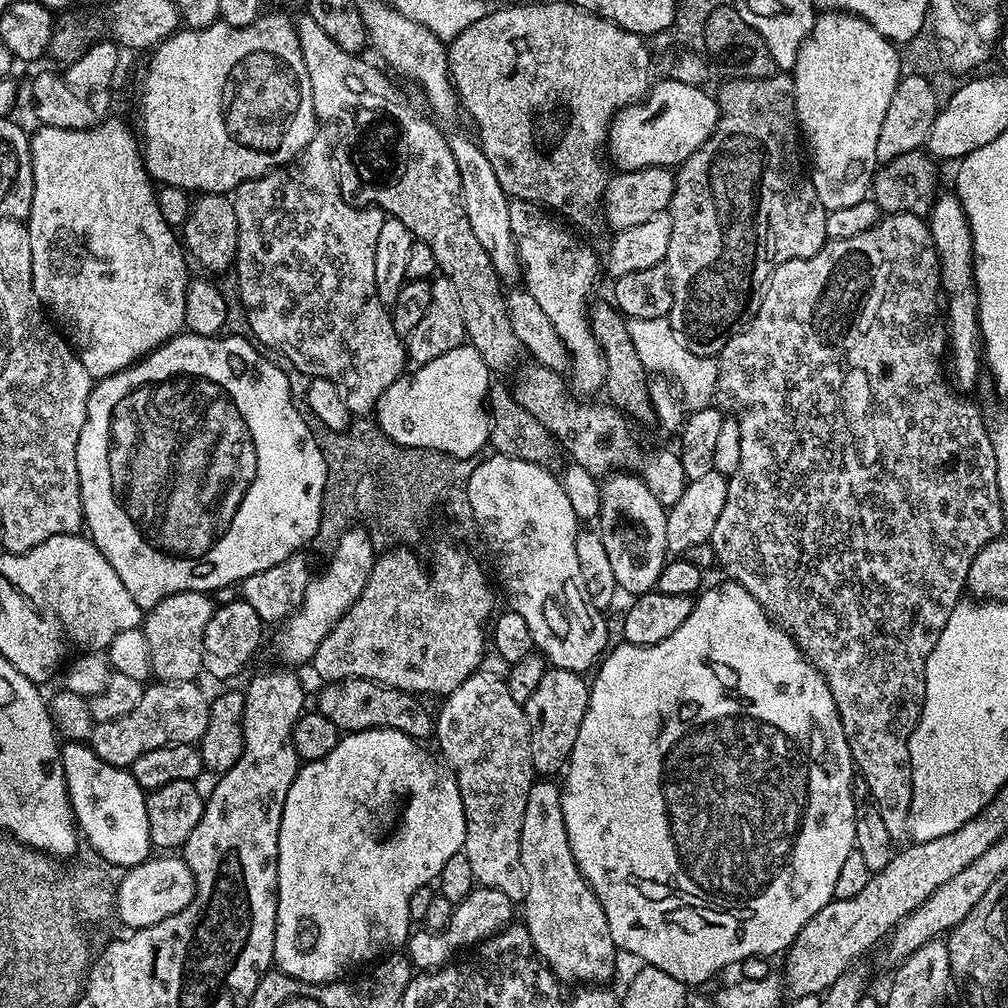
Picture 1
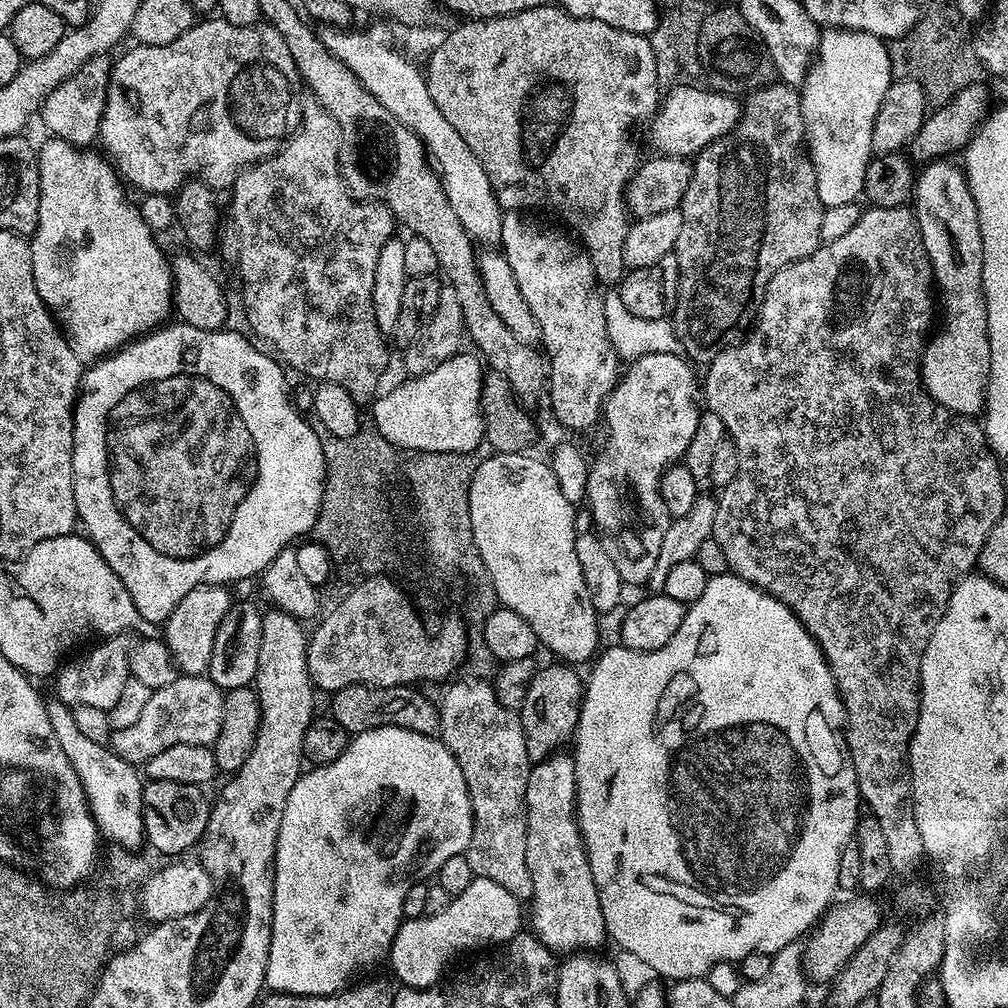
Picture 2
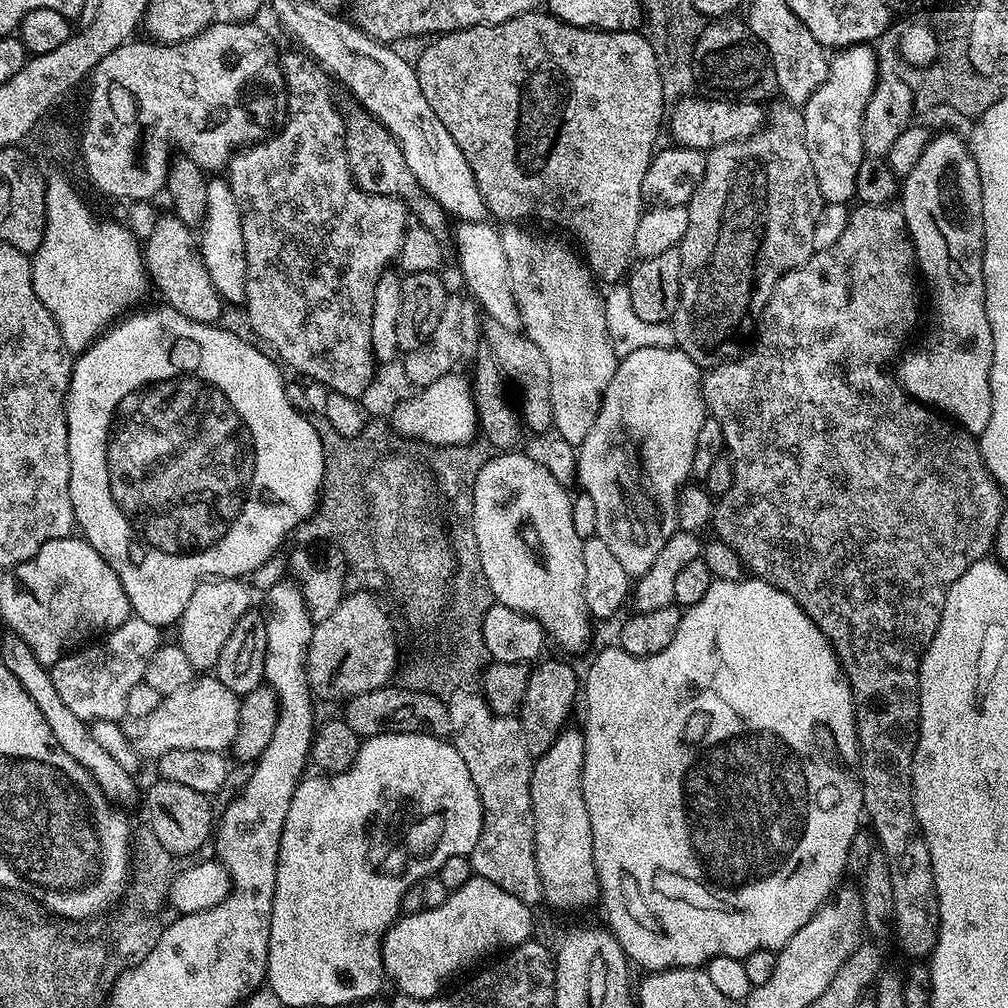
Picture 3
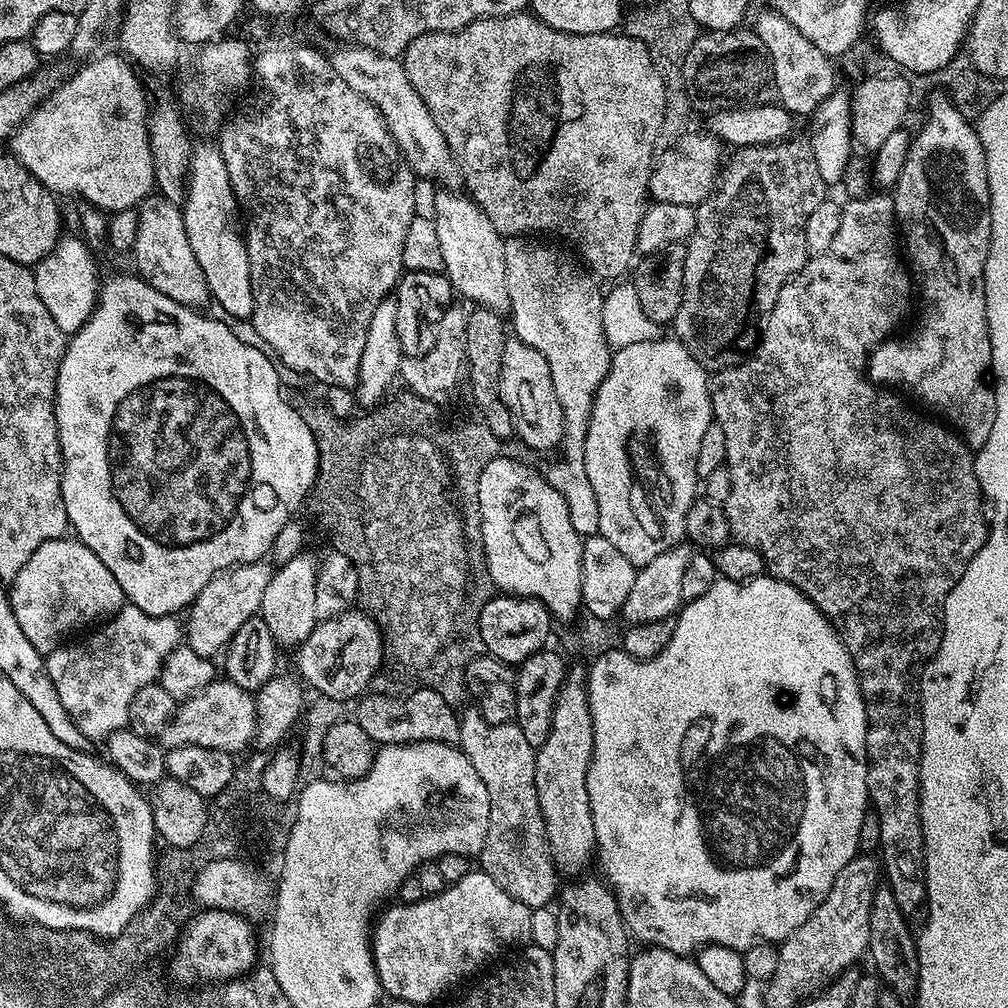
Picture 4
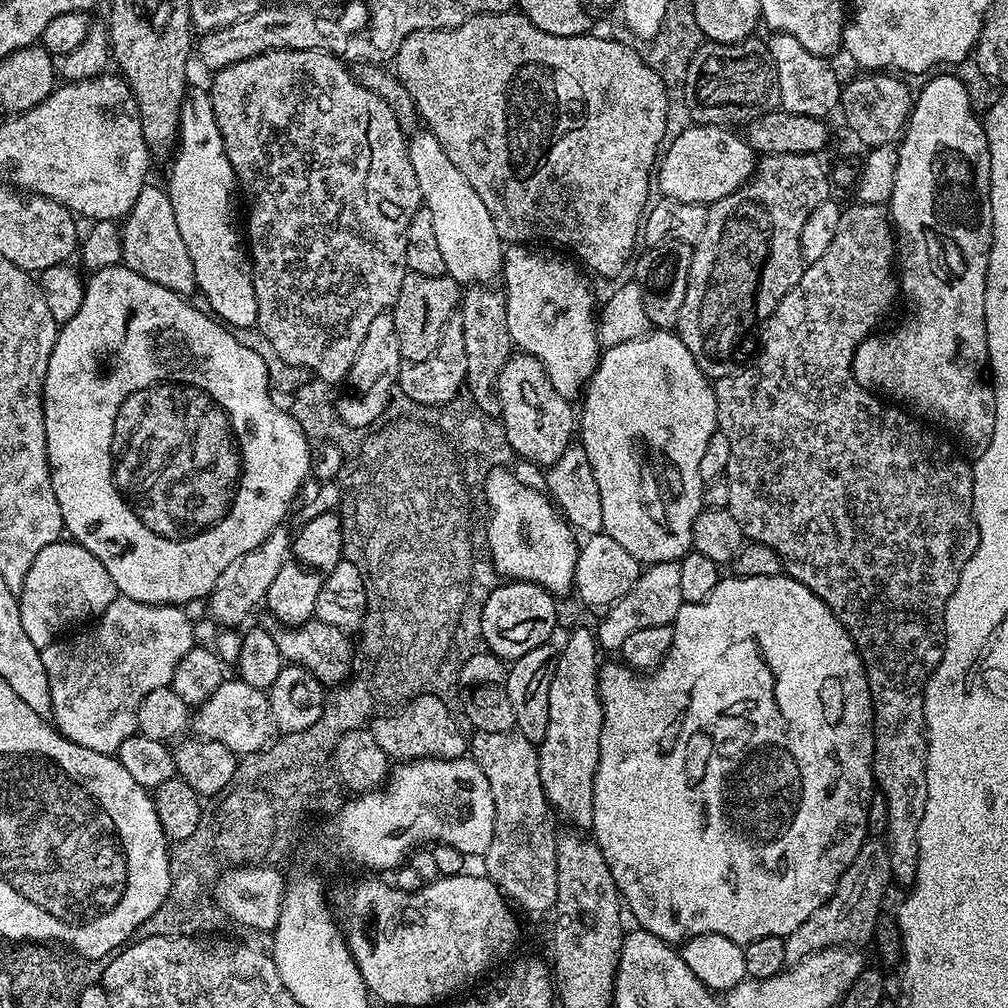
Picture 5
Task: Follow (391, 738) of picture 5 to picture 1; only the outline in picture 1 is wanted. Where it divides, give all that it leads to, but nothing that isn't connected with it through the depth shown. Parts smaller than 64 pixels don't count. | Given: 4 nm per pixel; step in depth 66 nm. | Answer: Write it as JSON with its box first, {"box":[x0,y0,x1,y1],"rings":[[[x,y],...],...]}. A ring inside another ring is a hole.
{"box":[317,679,435,740],"rings":[[[346,679],[325,683],[319,696],[317,711],[333,722],[337,731],[343,733],[361,732],[364,729],[402,729],[415,740],[426,740],[435,731],[435,719],[417,700],[413,693],[397,688],[386,688],[375,681]]]}

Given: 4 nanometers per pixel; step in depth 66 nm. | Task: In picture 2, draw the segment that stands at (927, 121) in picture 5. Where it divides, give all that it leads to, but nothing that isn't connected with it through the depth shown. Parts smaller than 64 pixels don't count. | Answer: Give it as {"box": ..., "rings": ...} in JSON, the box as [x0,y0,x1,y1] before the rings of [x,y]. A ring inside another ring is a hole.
{"box":[914,158,990,417],"rings":[[[941,158],[925,163],[924,169],[919,169],[916,186],[914,189],[914,211],[918,230],[922,234],[922,246],[926,246],[926,254],[930,258],[932,267],[932,279],[938,285],[938,300],[944,303],[944,325],[925,343],[924,355],[920,357],[920,383],[946,410],[957,412],[960,416],[979,417],[986,407],[986,397],[988,395],[988,375],[990,374],[990,338],[988,337],[988,319],[986,318],[986,298],[984,297],[984,283],[982,282],[982,262],[984,261],[984,251],[982,250],[982,230],[978,222],[978,210],[974,206],[974,198],[970,194],[970,186],[963,171],[959,167],[952,165],[953,161],[948,158]]]}

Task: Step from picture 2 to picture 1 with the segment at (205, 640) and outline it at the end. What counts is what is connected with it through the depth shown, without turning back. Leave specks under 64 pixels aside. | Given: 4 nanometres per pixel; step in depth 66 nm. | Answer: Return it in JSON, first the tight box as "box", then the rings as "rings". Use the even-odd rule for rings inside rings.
{"box":[142,592,214,682],"rings":[[[179,592],[162,598],[143,617],[142,631],[146,642],[150,644],[150,662],[152,676],[160,682],[175,682],[178,680],[195,681],[196,675],[202,672],[202,638],[206,634],[206,622],[210,622],[214,601],[211,595],[202,592]]]}

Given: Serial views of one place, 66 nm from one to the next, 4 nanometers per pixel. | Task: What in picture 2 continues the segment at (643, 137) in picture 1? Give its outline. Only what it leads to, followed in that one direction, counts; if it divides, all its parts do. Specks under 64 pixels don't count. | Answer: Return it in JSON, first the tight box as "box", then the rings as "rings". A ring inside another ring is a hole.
{"box":[648,84,742,157],"rings":[[[677,84],[663,93],[662,103],[656,109],[648,128],[648,140],[661,156],[695,157],[710,142],[722,138],[740,123],[742,104],[735,95]]]}

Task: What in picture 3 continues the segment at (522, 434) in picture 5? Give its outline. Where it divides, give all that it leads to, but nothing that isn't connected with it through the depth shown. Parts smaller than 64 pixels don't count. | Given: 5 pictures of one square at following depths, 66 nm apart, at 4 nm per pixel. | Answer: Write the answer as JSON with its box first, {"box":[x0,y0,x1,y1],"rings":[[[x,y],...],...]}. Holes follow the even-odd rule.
{"box":[484,319,553,434],"rings":[[[485,319],[484,340],[488,343],[487,351],[490,353],[496,365],[509,381],[516,383],[520,391],[520,404],[518,411],[522,417],[522,424],[529,433],[544,434],[553,427],[550,402],[550,369],[545,355],[539,350],[527,336],[514,330],[506,330],[498,322]],[[529,428],[529,430],[528,430]]]}

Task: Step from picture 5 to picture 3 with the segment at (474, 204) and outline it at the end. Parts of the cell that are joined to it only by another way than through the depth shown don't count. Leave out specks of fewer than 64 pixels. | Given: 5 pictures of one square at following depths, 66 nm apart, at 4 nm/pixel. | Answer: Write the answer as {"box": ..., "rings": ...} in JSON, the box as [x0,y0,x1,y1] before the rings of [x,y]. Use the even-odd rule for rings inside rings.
{"box":[456,220,521,331],"rings":[[[466,220],[456,224],[456,260],[460,263],[460,276],[468,292],[480,303],[487,319],[506,326],[506,330],[521,331],[519,304],[515,300],[514,286],[510,278],[510,266],[506,262],[506,250],[502,250],[499,231],[488,222]]]}

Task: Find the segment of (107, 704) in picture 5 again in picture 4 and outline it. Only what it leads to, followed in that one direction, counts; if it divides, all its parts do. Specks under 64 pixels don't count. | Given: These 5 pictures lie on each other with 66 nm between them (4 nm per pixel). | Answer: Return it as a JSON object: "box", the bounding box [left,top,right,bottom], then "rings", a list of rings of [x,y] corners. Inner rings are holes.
{"box":[44,603,182,742],"rings":[[[125,603],[124,607],[103,621],[101,632],[89,631],[85,640],[73,639],[45,655],[44,665],[50,674],[50,682],[54,682],[54,690],[58,690],[58,699],[89,742],[107,741],[110,734],[128,727],[130,702],[134,702],[134,694],[138,694],[142,686],[157,683],[165,658],[181,647],[182,624],[178,621],[176,616],[151,616],[133,604]]]}

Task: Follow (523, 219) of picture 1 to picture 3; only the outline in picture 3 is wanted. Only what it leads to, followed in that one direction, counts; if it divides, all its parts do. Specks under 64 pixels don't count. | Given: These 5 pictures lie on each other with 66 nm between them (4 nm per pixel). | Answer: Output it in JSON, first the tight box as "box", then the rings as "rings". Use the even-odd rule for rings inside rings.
{"box":[499,222,620,448],"rings":[[[508,222],[499,229],[502,250],[506,250],[506,262],[510,266],[510,278],[514,286],[515,300],[519,304],[521,327],[542,354],[550,369],[550,402],[552,425],[555,433],[575,448],[585,440],[594,426],[601,398],[613,380],[620,357],[613,350],[609,330],[606,329],[605,304],[601,289],[589,270],[587,261],[558,236],[538,230],[536,226]]]}

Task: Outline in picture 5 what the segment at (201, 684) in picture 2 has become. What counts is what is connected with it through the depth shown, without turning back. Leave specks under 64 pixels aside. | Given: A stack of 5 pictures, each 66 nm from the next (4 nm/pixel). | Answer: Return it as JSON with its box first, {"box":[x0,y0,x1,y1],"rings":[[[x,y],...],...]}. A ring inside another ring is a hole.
{"box":[190,678,278,757],"rings":[[[225,678],[218,690],[214,690],[214,694],[210,694],[210,698],[195,709],[190,724],[194,732],[196,728],[197,737],[222,742],[222,746],[230,746],[237,757],[261,752],[272,743],[278,732],[276,723],[272,721],[267,691],[250,686],[238,678]]]}

